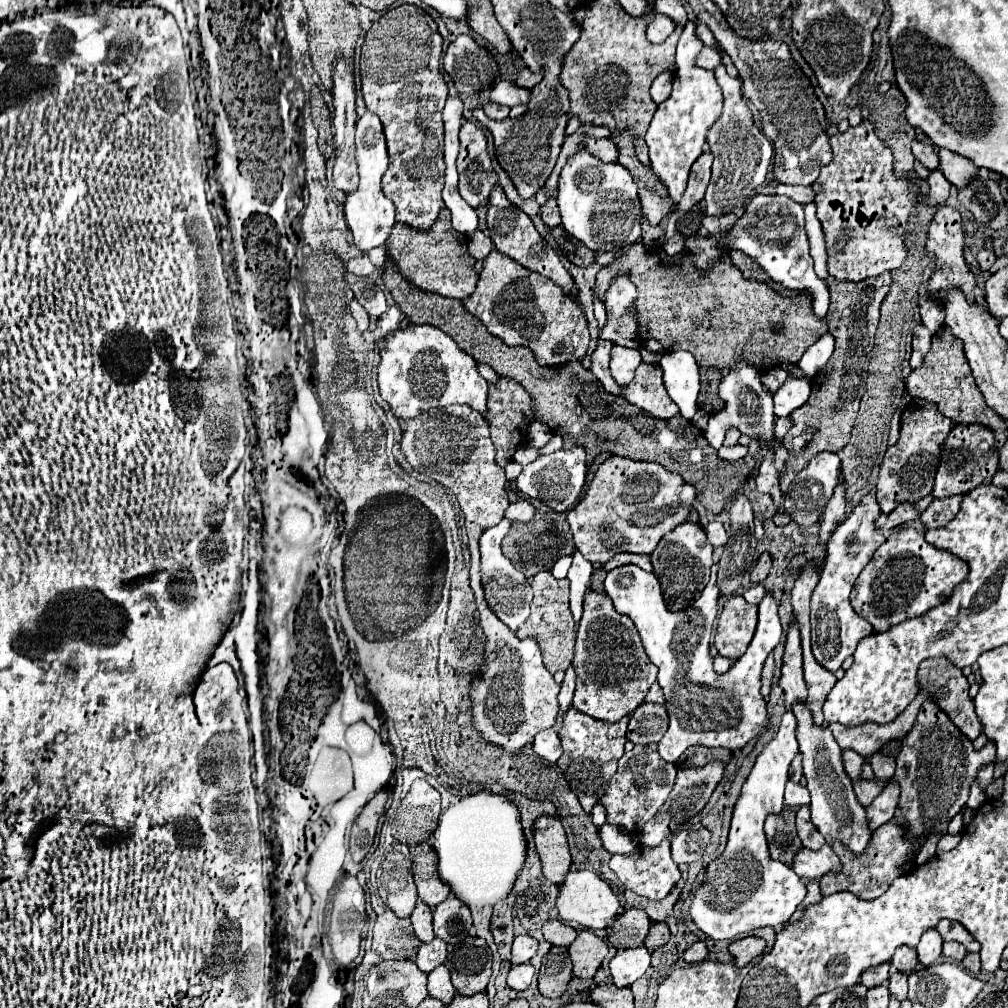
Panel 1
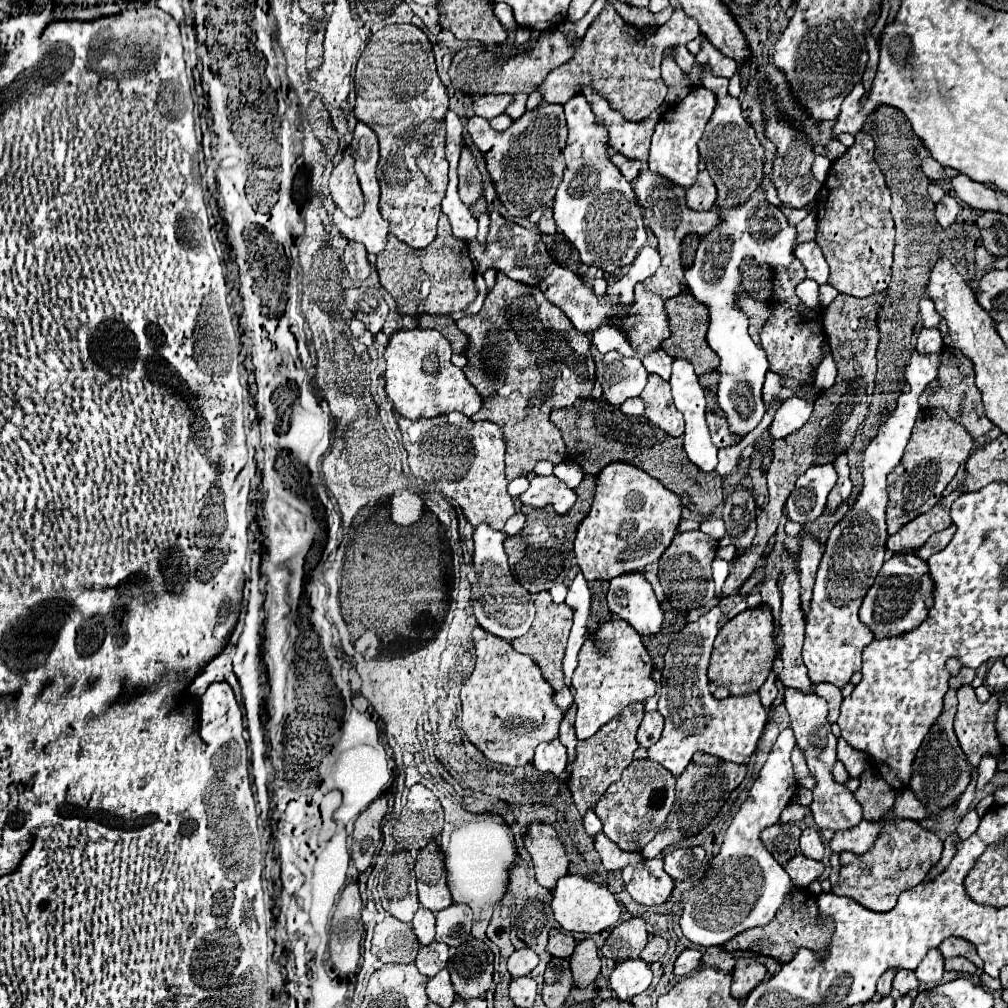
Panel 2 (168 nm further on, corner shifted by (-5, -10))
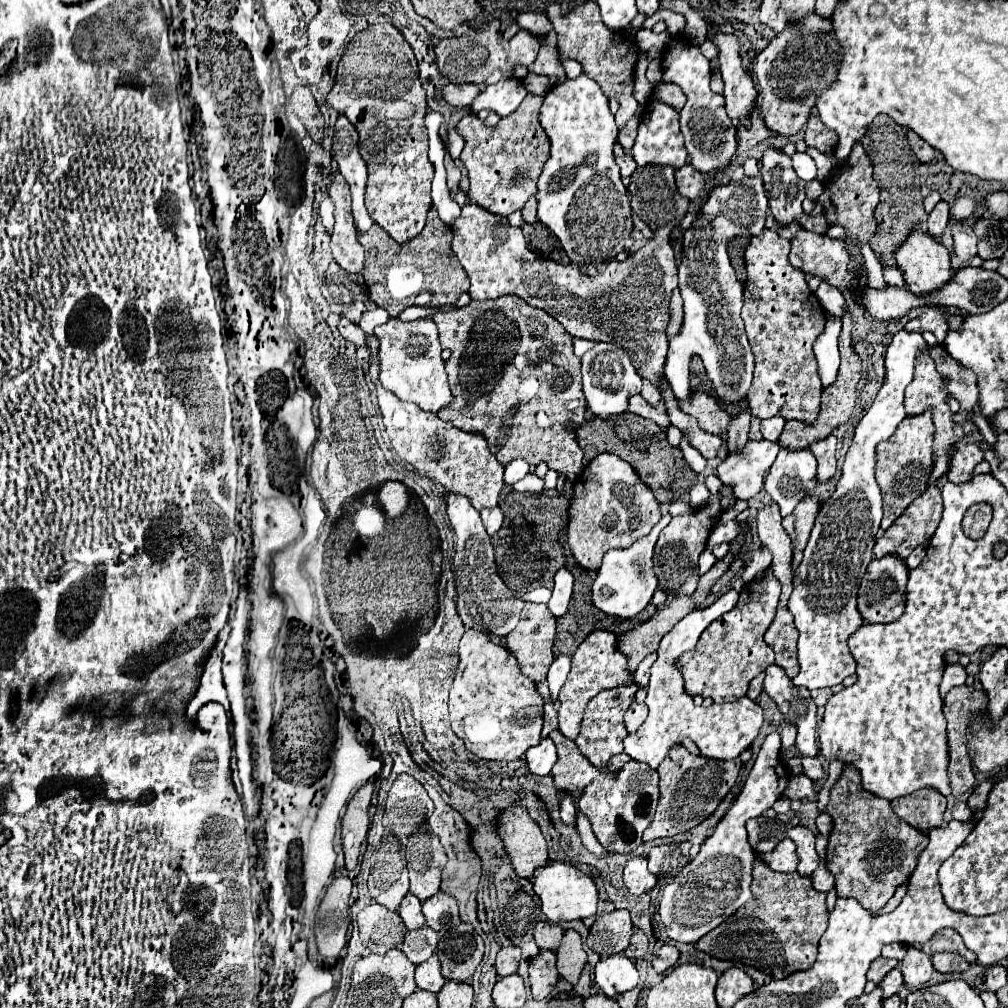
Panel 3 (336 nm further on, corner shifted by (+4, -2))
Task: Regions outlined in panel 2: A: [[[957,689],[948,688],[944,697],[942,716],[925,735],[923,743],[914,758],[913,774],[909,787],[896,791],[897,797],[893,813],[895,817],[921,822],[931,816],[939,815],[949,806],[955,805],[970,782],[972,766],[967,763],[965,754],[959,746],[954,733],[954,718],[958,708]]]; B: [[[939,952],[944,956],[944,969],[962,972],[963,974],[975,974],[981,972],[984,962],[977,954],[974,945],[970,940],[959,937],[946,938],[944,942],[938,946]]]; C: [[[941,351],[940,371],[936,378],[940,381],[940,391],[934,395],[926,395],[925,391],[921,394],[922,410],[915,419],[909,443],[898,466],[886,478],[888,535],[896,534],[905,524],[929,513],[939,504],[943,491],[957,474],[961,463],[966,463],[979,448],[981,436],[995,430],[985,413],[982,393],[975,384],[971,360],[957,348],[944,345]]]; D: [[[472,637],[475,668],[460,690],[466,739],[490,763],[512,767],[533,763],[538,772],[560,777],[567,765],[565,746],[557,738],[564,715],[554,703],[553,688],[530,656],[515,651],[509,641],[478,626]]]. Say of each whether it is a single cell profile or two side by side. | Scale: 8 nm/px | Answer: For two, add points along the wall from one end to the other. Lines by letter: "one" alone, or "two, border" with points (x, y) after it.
A: two, border (909, 787), (920, 801), (931, 815)
B: two, border (944, 959), (963, 956), (978, 970)
C: two, border (922, 407), (941, 407), (979, 440)
D: two, border (556, 738), (542, 742), (535, 749), (533, 762)

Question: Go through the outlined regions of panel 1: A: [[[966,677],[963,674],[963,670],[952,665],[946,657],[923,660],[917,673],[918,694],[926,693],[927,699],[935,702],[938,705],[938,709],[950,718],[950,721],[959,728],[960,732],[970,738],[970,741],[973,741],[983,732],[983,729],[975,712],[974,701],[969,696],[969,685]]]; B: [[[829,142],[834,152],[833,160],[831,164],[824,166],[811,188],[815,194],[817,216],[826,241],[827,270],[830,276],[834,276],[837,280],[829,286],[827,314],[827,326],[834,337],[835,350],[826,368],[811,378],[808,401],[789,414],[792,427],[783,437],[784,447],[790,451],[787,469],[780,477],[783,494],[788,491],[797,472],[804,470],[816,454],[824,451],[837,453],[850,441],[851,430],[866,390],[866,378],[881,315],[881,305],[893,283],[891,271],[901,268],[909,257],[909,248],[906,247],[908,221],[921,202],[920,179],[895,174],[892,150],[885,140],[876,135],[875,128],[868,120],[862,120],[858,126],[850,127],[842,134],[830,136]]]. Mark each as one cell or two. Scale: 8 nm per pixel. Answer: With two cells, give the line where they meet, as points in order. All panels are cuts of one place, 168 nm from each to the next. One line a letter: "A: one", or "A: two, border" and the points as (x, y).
A: one
B: two, border (890, 271), (858, 281), (850, 279), (839, 279), (837, 281)

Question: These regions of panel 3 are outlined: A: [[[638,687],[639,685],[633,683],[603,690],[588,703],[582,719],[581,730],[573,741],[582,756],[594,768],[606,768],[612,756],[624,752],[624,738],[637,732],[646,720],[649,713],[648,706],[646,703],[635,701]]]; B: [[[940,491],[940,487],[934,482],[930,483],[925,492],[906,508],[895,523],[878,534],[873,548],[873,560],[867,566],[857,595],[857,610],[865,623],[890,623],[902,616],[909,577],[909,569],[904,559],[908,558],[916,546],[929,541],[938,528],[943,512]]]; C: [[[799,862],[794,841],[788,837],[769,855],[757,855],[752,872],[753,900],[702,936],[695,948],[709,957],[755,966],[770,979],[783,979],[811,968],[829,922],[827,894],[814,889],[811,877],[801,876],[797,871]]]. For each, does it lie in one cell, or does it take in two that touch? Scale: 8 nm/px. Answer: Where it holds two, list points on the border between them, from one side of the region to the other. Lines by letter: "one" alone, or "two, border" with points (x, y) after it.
A: two, border (634, 700), (627, 707), (623, 715), (625, 730), (629, 734)
B: two, border (873, 557), (894, 554), (903, 560)
C: two, border (764, 856), (764, 862), (776, 871), (797, 871)

